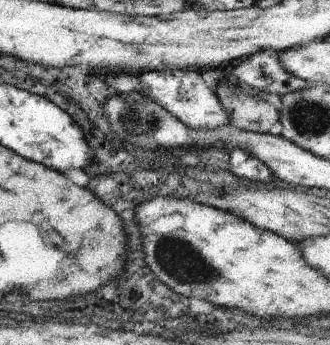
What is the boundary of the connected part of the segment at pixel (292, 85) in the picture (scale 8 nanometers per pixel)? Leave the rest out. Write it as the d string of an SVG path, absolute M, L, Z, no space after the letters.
M263 50L228 67L228 73L239 83L245 83L256 91L265 91L283 97L285 94L305 89L311 83L291 76L283 69L278 53Z

